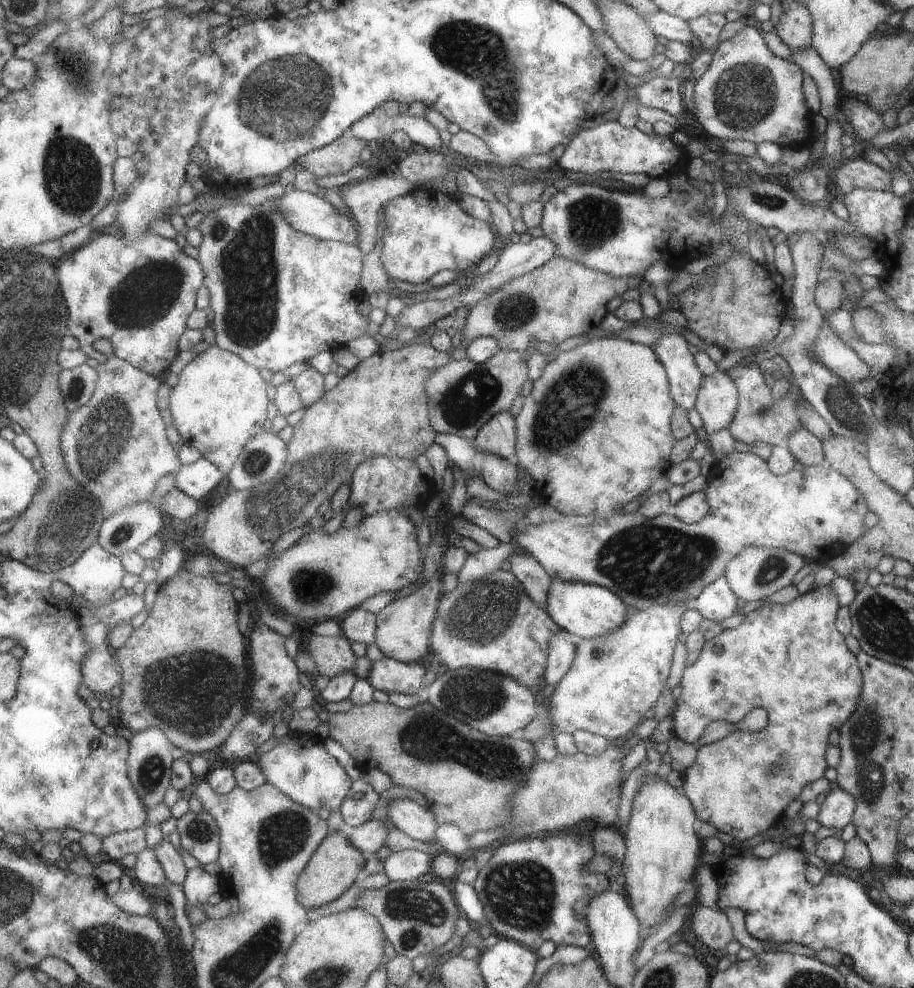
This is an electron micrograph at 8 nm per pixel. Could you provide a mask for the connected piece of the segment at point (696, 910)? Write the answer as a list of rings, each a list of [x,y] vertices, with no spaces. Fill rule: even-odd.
[[[693,906],[691,932],[701,940],[709,952],[721,950],[729,941],[733,941],[731,924],[722,911],[705,906]]]

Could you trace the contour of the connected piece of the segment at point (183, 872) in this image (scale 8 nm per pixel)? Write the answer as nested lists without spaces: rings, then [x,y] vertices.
[[[169,836],[162,838],[158,845],[154,846],[155,854],[162,864],[168,882],[183,886],[186,881],[189,870],[185,868],[185,862],[181,858],[181,854],[177,852],[178,847],[177,837]]]

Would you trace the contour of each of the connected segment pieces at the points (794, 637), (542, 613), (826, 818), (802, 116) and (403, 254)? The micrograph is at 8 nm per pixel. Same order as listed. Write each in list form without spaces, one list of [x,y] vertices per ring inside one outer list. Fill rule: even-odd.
[[[829,585],[819,587],[818,589],[808,589],[803,594],[796,596],[788,604],[767,601],[757,609],[748,612],[737,626],[722,630],[715,637],[706,640],[697,658],[684,668],[682,677],[680,678],[681,693],[676,699],[675,706],[670,714],[674,724],[674,736],[679,738],[679,740],[694,743],[703,732],[705,726],[709,722],[713,722],[713,720],[724,720],[735,725],[736,722],[739,722],[753,708],[763,708],[767,712],[767,726],[763,730],[749,732],[735,729],[733,732],[727,734],[726,737],[714,743],[707,743],[706,745],[696,747],[697,751],[694,762],[681,772],[682,784],[678,789],[681,791],[681,794],[685,795],[685,798],[688,798],[697,818],[700,818],[703,822],[707,822],[707,824],[711,824],[711,826],[714,826],[718,831],[723,832],[723,834],[729,834],[731,838],[743,841],[756,834],[765,832],[767,828],[774,826],[783,818],[785,807],[791,800],[797,800],[799,792],[801,792],[801,788],[805,784],[823,777],[823,772],[828,767],[823,757],[828,745],[827,736],[833,730],[839,730],[846,721],[846,718],[849,718],[855,710],[862,687],[862,678],[855,656],[847,649],[843,641],[844,636],[839,634],[833,624],[835,612],[837,612],[838,608],[839,604],[836,594],[830,589]]]
[[[497,569],[482,582],[459,583],[450,593],[442,593],[428,660],[432,667],[442,664],[447,670],[471,667],[505,673],[537,694],[548,665],[550,642],[563,634],[568,632],[525,592],[512,570]]]
[[[827,790],[814,819],[820,826],[833,828],[838,834],[851,822],[854,806],[854,798],[844,790]]]
[[[745,26],[732,38],[726,39],[717,45],[713,51],[711,62],[705,71],[695,79],[691,102],[693,112],[697,116],[707,133],[709,141],[751,141],[753,144],[781,140],[785,147],[807,146],[815,135],[812,130],[810,112],[805,107],[801,92],[802,70],[795,64],[782,60],[773,55],[763,41],[761,32],[754,27]]]
[[[415,188],[413,192],[391,200],[386,205],[383,219],[384,233],[382,237],[382,263],[391,278],[423,284],[431,280],[441,270],[453,270],[457,274],[473,270],[487,254],[493,254],[495,246],[495,229],[487,220],[473,218],[467,214],[454,195],[436,192],[433,189]]]

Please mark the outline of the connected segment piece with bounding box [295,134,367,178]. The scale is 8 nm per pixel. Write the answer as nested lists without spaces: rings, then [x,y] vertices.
[[[343,134],[327,146],[315,148],[295,161],[301,164],[299,171],[309,171],[317,178],[335,176],[345,174],[359,165],[363,161],[361,152],[365,148],[367,141]]]

